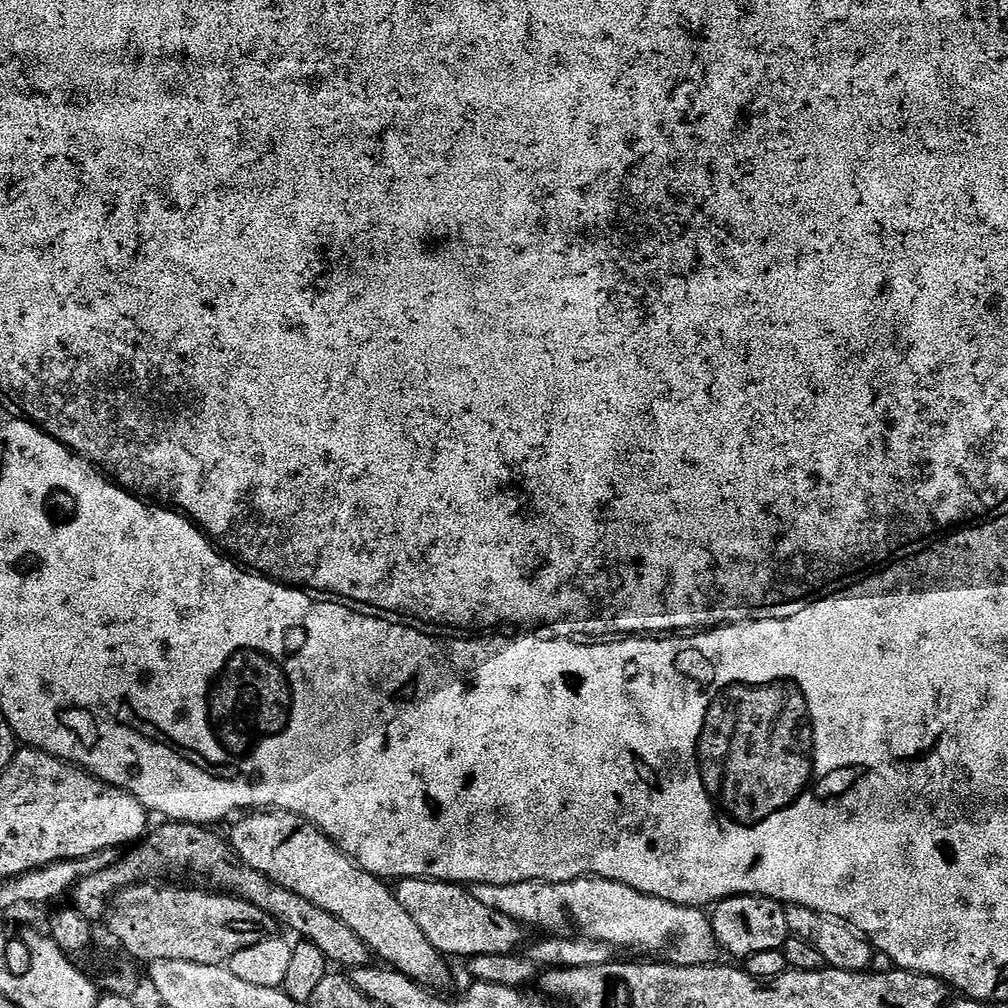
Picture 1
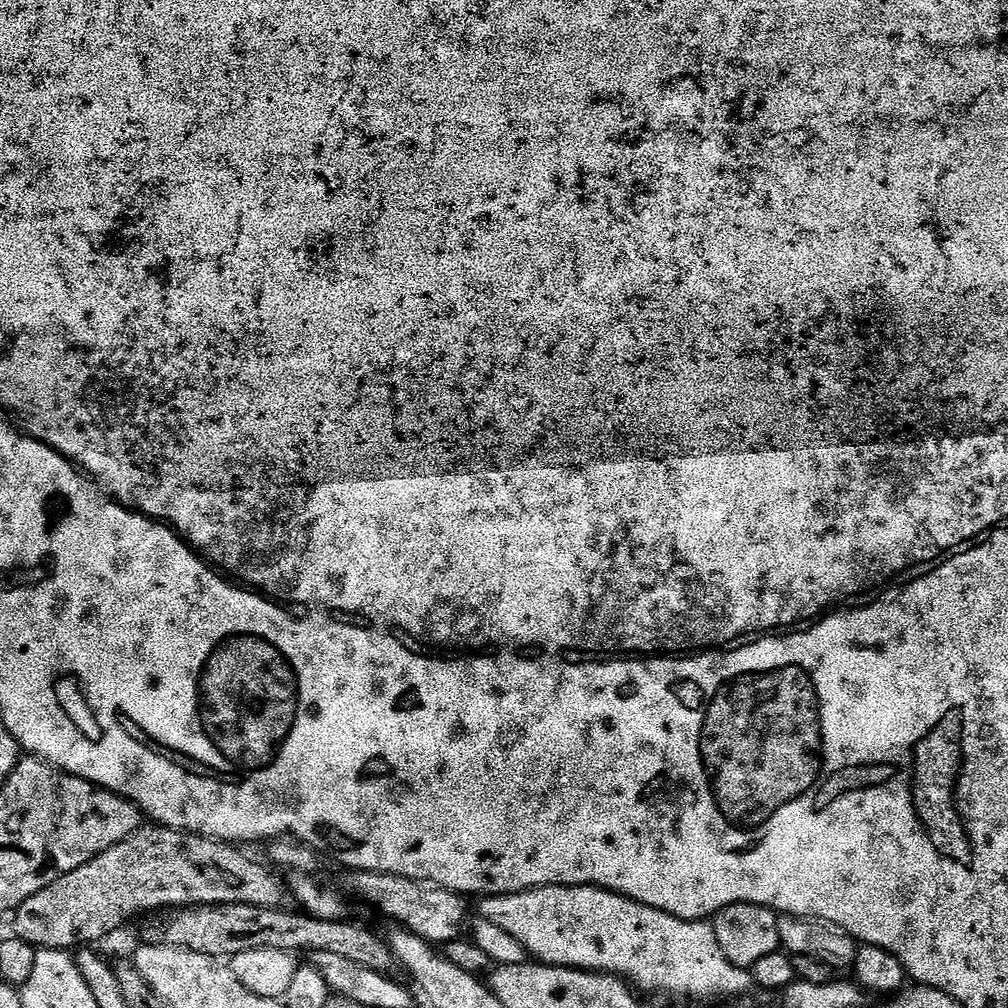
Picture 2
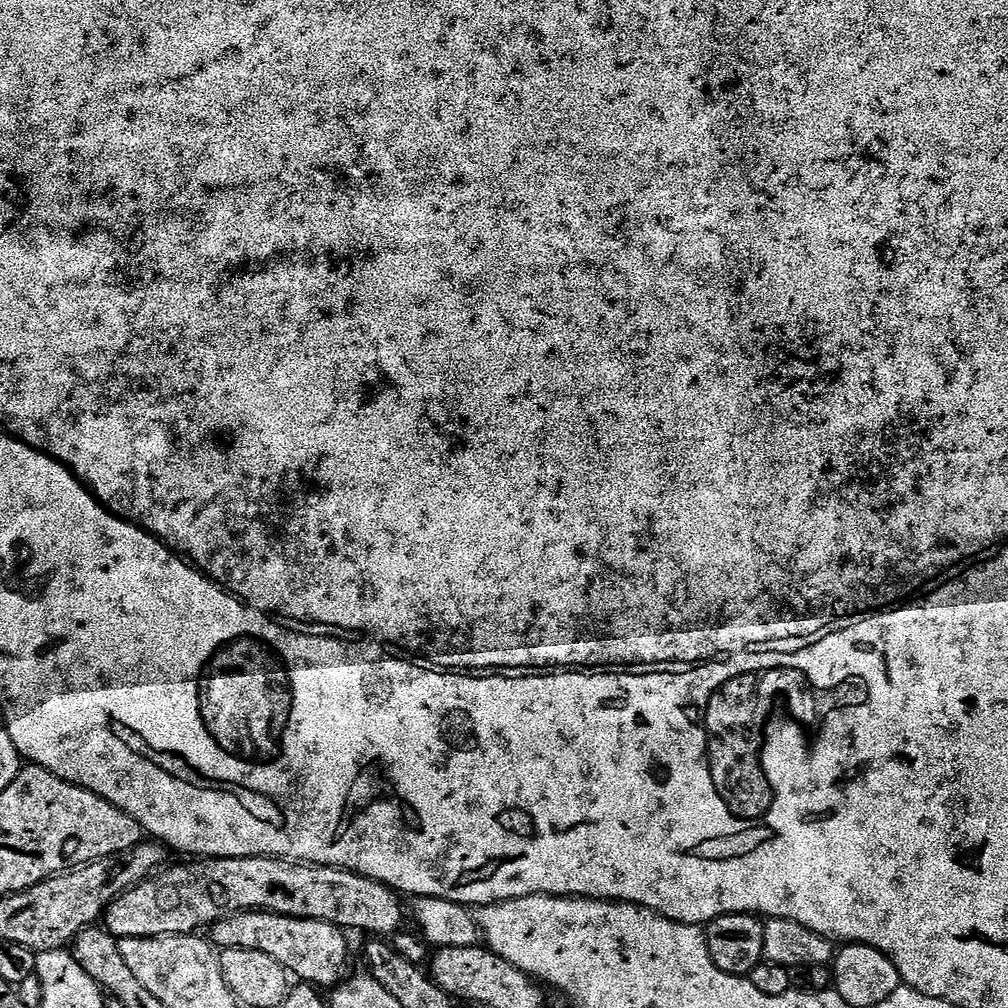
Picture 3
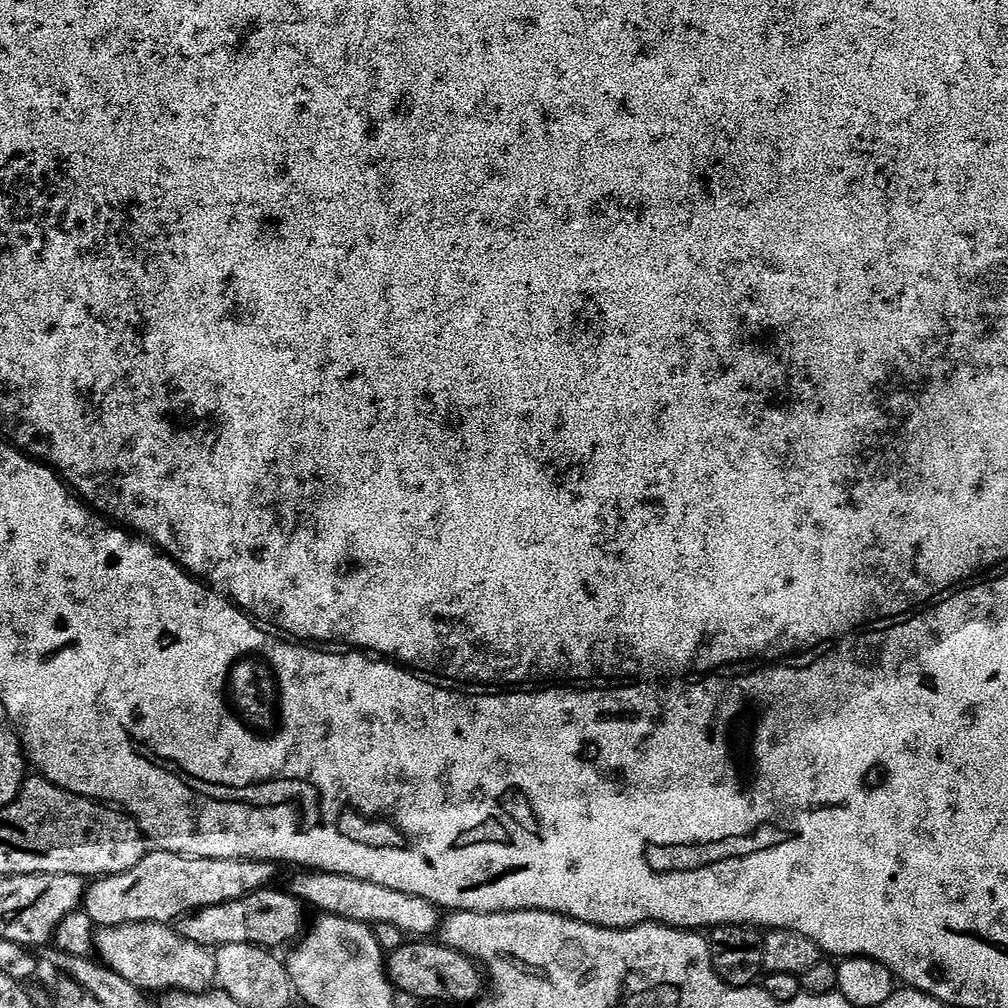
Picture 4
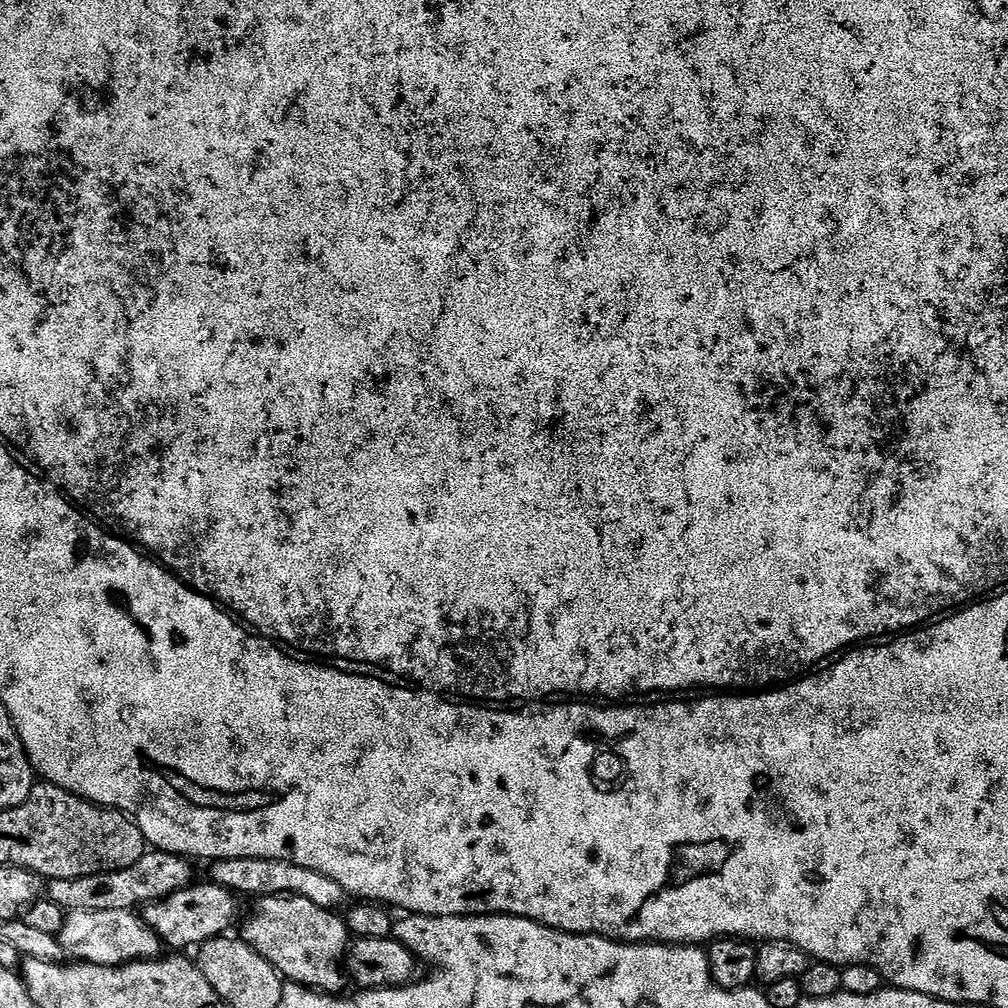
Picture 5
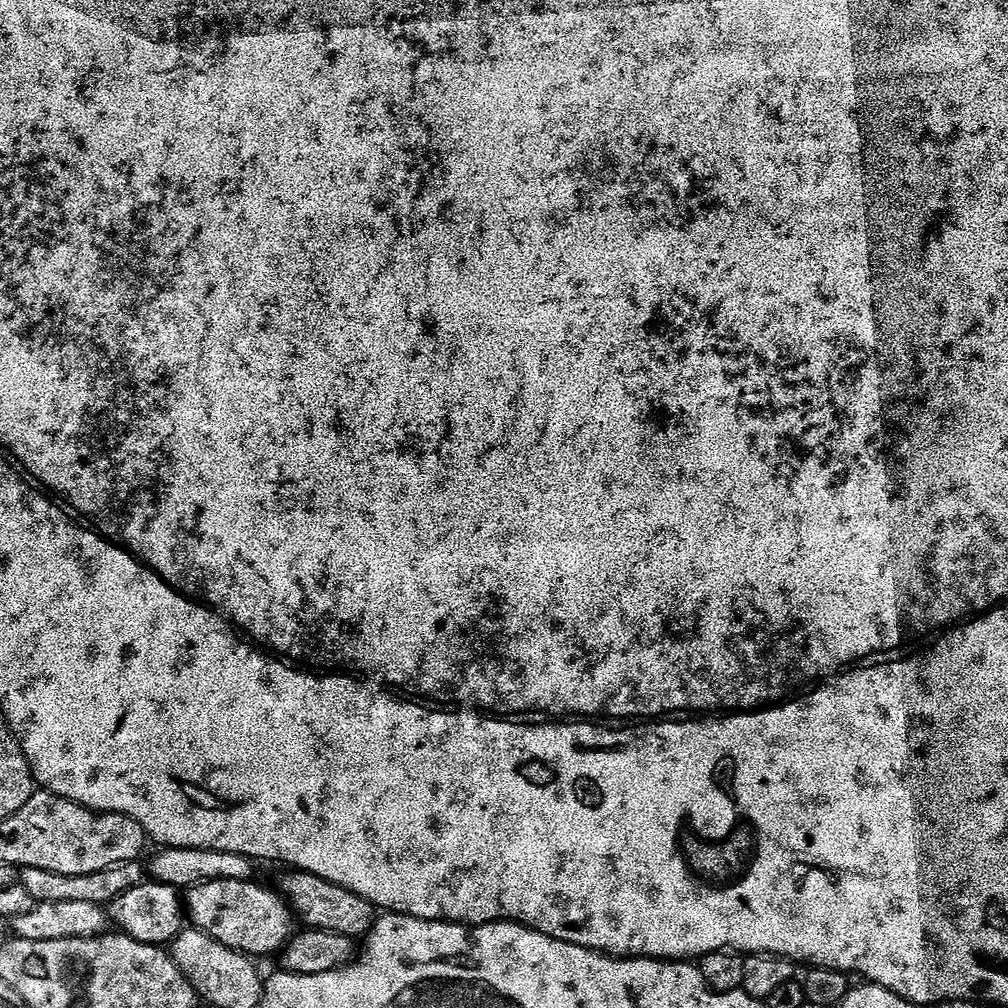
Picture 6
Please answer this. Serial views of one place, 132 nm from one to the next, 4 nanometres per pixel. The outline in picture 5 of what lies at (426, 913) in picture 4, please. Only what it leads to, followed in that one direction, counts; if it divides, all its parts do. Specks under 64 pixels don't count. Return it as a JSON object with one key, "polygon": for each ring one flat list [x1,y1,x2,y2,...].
{"polygon":[[226,858,215,861,211,868,211,883,222,886,241,897,259,898,274,894,294,894,302,898,310,898,314,906,333,910,339,909,339,904,346,899,344,888,338,886,334,878,326,878,326,874,318,874,318,870,310,870,306,866,294,866,294,862,282,862,274,858]]}

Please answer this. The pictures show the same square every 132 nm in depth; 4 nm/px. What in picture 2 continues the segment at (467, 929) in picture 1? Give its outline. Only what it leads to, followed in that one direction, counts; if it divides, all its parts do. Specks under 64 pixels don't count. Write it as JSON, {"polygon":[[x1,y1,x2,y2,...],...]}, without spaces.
{"polygon":[[356,872,356,892,368,904,373,904,382,915,396,926,403,926,427,944,443,946,452,940,461,939,469,923,465,897,448,888,438,888,405,876,391,876,385,872]]}

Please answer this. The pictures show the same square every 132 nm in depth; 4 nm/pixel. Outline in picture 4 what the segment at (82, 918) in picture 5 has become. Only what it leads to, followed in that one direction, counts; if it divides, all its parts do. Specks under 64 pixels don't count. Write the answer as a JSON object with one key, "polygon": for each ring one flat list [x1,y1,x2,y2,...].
{"polygon":[[123,924,122,926,96,928,94,952,100,963,114,970,114,974,122,974,126,982,134,982,134,986,143,988,149,994,206,992,216,984,215,955,209,949,182,938,175,927,166,924]]}

